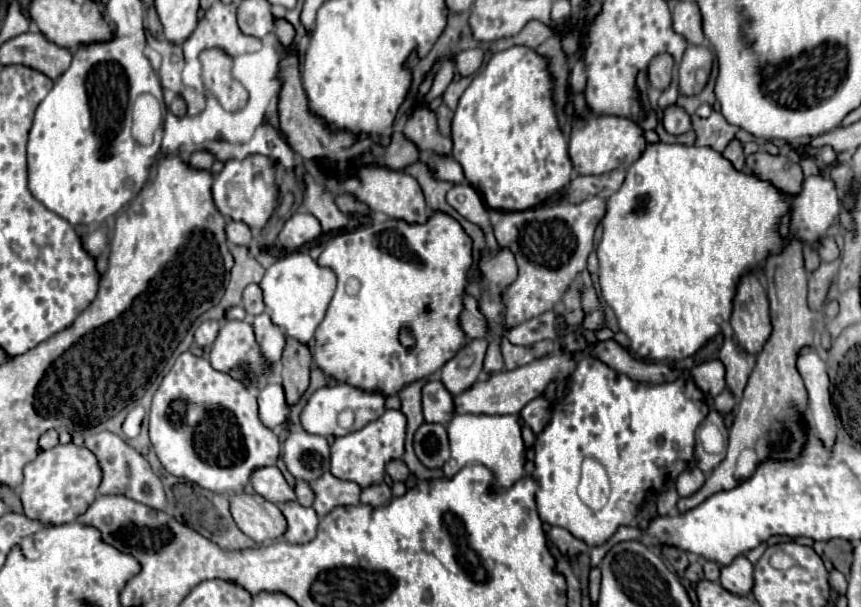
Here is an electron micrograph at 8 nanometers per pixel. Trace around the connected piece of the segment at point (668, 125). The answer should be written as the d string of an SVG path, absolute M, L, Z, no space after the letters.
M672 105L664 111L664 129L672 135L682 135L686 131L690 131L690 117L684 109L680 109L678 105Z

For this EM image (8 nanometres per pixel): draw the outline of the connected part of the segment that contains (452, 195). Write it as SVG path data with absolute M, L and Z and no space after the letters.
M458 183L458 185L454 185L454 187L448 191L446 201L448 201L462 217L466 217L468 221L480 225L486 235L492 235L492 225L488 225L488 223L490 223L488 207L484 205L480 193L478 193L470 183Z

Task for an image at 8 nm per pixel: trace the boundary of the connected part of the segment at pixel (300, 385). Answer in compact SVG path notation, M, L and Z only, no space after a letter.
M286 339L284 355L280 359L280 379L286 391L286 401L290 405L294 405L300 399L300 395L306 391L310 383L310 363L312 353L308 345L296 343L296 339Z

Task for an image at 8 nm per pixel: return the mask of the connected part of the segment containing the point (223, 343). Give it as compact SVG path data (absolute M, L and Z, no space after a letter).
M232 319L220 327L218 339L214 341L212 351L210 351L210 363L216 371L228 373L230 377L246 383L246 387L250 391L258 391L260 385L266 387L274 375L274 371L268 371L268 363L264 363L264 355L260 355L260 345L256 343L252 323L248 323L248 321Z

